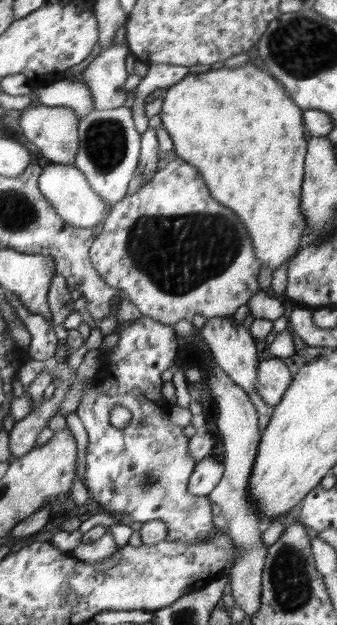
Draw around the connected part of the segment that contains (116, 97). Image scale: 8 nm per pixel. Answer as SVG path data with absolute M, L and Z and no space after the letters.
M125 43L101 49L89 65L77 75L90 88L96 110L108 110L129 103L131 93L122 90L128 77L125 59L129 53Z

